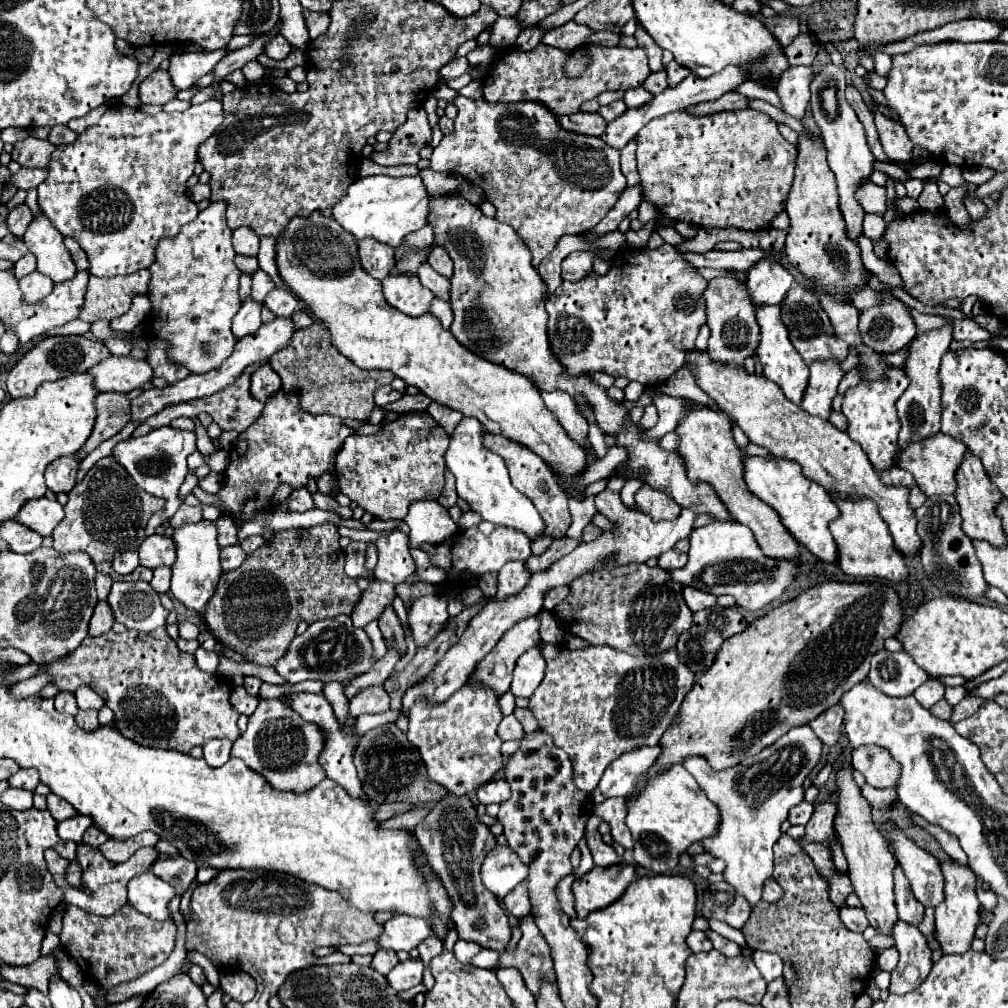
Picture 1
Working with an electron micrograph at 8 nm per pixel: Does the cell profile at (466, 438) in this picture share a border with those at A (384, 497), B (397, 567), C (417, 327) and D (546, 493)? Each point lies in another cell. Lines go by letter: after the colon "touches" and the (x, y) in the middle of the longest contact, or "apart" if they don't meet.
A: touches (445, 454)
B: apart
C: touches (477, 419)
D: touches (512, 483)

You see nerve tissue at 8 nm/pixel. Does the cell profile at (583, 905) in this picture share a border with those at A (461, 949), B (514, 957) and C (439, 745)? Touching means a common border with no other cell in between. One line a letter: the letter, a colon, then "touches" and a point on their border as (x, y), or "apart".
A: apart
B: apart
C: apart

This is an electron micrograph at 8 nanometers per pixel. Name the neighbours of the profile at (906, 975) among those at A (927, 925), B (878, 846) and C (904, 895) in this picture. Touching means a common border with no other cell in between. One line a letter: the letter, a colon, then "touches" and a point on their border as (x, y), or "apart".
A: touches (920, 932)
B: touches (892, 925)
C: touches (907, 921)

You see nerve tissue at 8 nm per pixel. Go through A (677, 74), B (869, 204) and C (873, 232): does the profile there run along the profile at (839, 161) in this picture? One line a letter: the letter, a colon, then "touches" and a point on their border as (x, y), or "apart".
A: apart
B: touches (856, 197)
C: touches (862, 222)

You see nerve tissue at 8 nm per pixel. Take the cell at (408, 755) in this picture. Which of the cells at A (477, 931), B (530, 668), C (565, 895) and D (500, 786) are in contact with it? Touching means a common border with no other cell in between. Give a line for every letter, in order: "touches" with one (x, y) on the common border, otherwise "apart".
A: touches (438, 799)
B: apart
C: apart
D: apart

